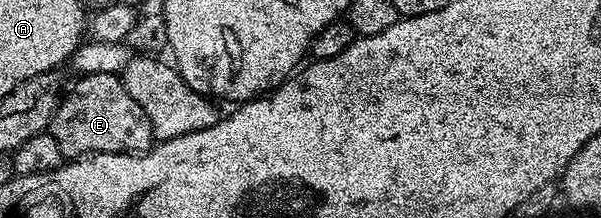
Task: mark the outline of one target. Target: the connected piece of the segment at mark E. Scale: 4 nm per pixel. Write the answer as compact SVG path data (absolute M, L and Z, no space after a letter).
M89 74L75 82L72 89L70 86L66 90L49 126L64 158L78 159L93 153L145 153L151 148L149 119L116 74Z

